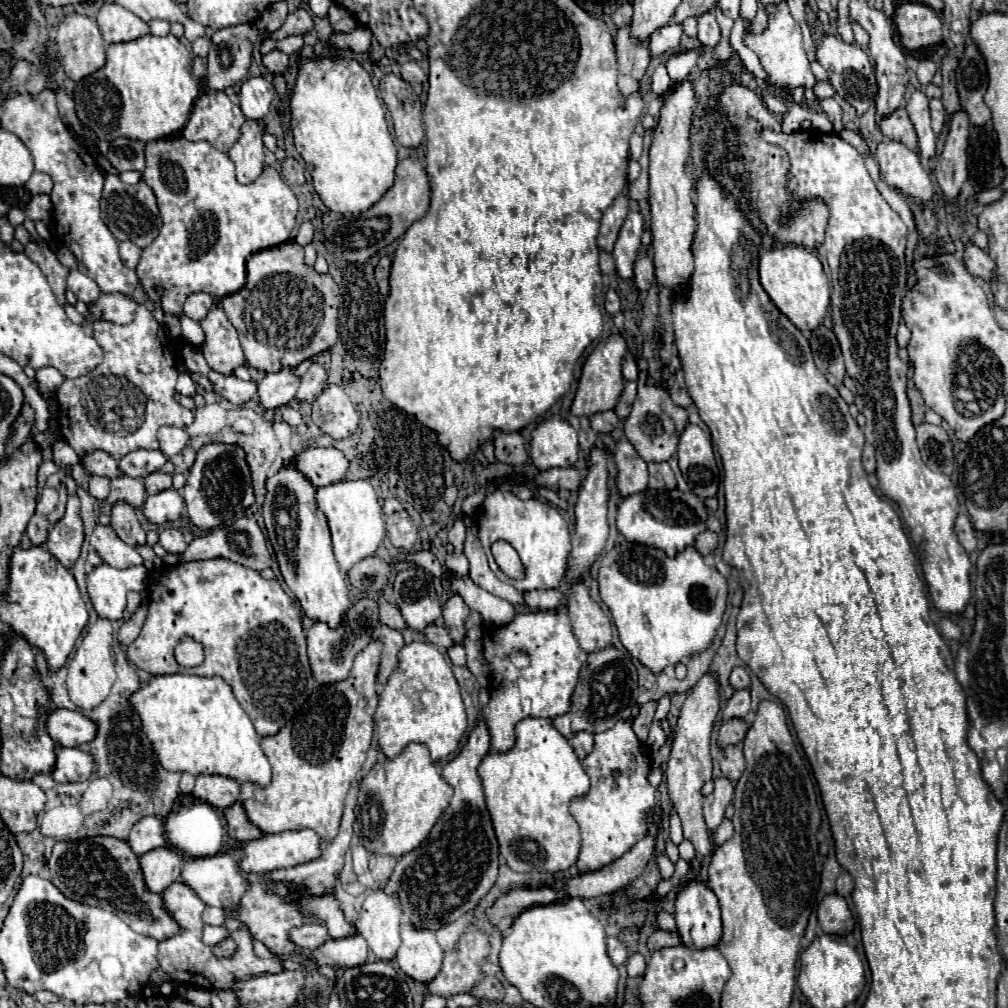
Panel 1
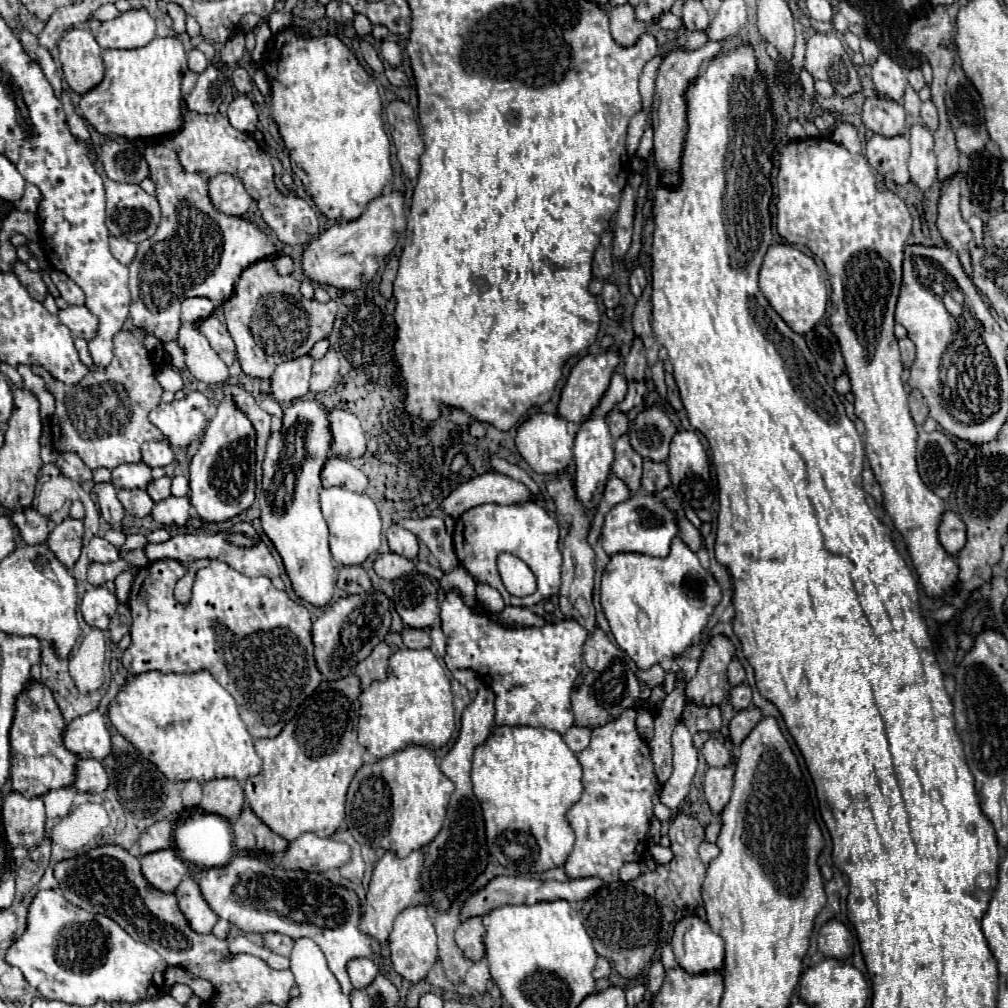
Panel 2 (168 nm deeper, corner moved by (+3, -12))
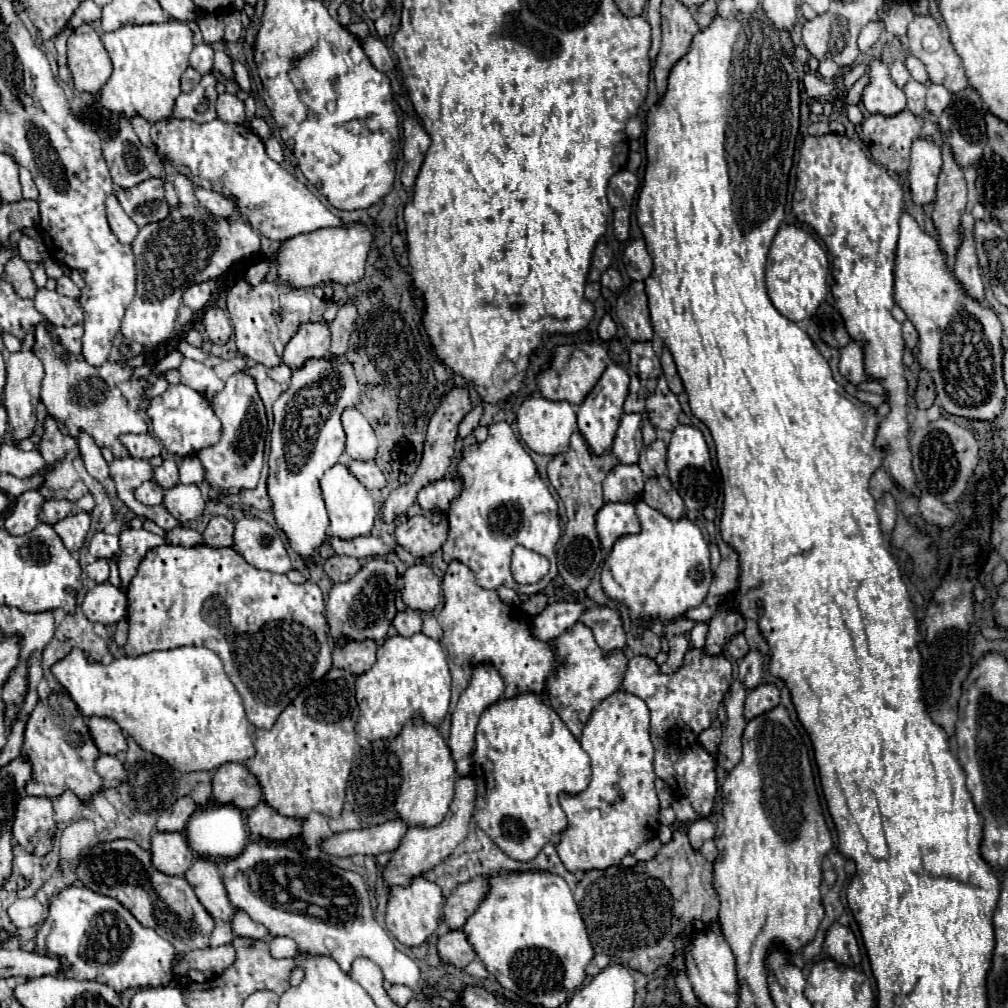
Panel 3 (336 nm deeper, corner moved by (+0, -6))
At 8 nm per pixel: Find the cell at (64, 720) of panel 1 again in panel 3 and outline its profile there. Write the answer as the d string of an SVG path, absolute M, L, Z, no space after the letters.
M90 718L88 728L90 728L90 734L92 734L92 738L102 754L116 756L116 754L122 754L124 750L128 750L126 736L122 734L122 728L114 720Z

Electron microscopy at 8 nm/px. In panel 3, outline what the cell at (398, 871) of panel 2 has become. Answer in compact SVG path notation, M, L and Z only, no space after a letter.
M458 776L456 778L456 798L454 798L446 818L438 826L432 826L432 828L412 826L408 830L408 834L404 836L404 842L394 852L390 864L384 870L384 880L388 882L388 886L394 886L394 884L406 886L410 882L410 878L420 876L422 872L434 868L438 862L442 862L446 856L450 856L464 842L466 832L472 822L474 806L476 806L476 784L478 782L474 776Z

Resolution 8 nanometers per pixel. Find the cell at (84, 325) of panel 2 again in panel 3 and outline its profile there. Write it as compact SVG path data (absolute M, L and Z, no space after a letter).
M46 288L38 290L34 296L36 310L56 326L74 326L84 320L84 312L74 298L50 292Z

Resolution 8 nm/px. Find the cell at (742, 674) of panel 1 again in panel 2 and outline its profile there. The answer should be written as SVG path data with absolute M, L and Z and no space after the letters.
M733 660L733 662L729 664L727 678L729 678L729 684L731 684L731 686L739 686L739 684L745 682L745 670L743 670L743 666L741 666L737 660Z

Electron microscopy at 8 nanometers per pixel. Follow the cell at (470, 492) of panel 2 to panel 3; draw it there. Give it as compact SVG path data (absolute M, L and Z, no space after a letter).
M436 480L418 492L416 504L424 512L448 510L450 500L460 494L460 486L462 486L460 480Z

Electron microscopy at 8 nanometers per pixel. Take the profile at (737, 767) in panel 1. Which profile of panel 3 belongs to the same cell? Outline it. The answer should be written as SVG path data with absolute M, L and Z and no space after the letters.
M716 718L716 720L712 720L712 726L700 734L700 744L702 744L708 752L714 754L714 752L718 750L720 738L722 738L722 726L720 726L720 720Z

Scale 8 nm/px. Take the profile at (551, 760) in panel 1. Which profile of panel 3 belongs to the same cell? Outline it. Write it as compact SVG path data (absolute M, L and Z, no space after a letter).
M520 692L514 698L500 698L488 706L478 722L476 750L474 750L474 774L480 778L480 794L476 802L476 824L514 860L532 860L552 836L566 828L566 814L560 808L560 792L578 794L586 790L590 782L590 758L582 750L580 742L560 722L556 710L546 704L542 694Z

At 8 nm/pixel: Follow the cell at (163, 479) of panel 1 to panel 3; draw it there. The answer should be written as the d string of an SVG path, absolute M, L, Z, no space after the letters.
M164 460L156 470L154 470L154 480L162 488L172 488L178 484L178 466L174 460Z

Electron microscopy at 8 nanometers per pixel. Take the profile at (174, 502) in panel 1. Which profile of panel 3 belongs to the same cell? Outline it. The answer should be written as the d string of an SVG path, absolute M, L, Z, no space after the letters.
M176 484L164 492L164 506L180 524L186 524L204 512L206 502L196 484Z

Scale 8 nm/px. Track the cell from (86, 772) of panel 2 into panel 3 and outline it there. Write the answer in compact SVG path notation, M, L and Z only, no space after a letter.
M100 756L96 762L96 772L104 778L104 788L116 788L126 778L124 764L116 756Z

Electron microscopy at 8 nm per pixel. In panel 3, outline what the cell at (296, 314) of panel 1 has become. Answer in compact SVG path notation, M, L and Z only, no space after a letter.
M238 280L228 294L228 312L236 332L238 350L268 368L282 362L282 352L288 340L294 336L302 322L318 322L326 310L326 300L316 298L308 288L294 288L286 282L260 282L258 286L248 286Z

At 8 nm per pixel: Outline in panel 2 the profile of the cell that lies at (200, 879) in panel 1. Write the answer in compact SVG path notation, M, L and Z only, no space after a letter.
M233 856L221 868L207 868L197 878L205 902L217 912L219 918L229 920L243 932L279 932L293 940L303 936L311 938L327 956L329 970L337 976L341 992L349 994L349 978L345 964L353 958L371 958L377 964L383 960L371 952L369 938L357 930L359 924L359 898L355 892L335 886L317 872L281 870L267 864L267 860L253 856Z

